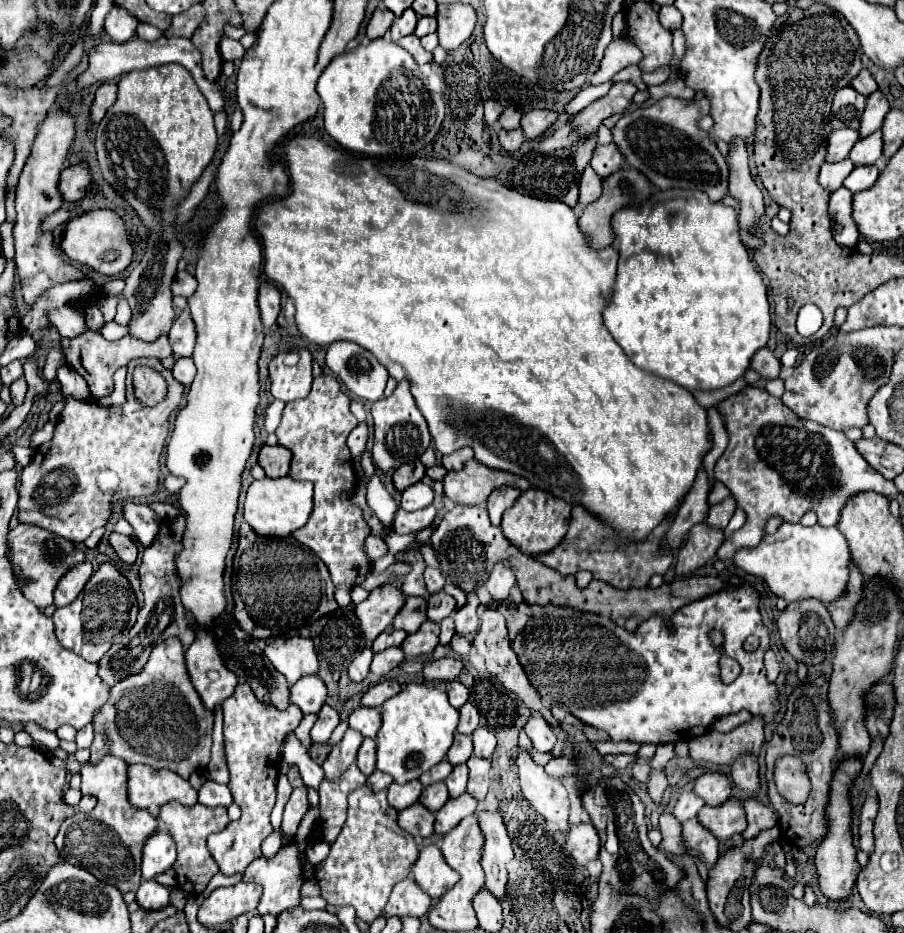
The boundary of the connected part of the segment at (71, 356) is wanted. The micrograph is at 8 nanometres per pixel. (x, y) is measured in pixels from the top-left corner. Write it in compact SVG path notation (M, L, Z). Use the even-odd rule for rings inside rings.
M86 332L82 336L76 336L72 340L68 338L62 338L60 342L62 350L64 350L64 356L68 360L68 366L72 366L82 378L86 378L88 382L88 388L90 388L90 394L94 398L102 398L102 396L110 396L112 390L114 390L114 380L112 380L112 374L126 366L132 358L140 358L140 356L146 356L146 354L154 354L154 356L160 356L160 358L166 358L168 354L172 354L172 348L168 344L168 336L164 334L164 338L158 338L156 342L140 342L140 338L132 338L132 336L124 336L122 340L116 340L116 342L108 342L104 340L100 334L92 334L92 332Z

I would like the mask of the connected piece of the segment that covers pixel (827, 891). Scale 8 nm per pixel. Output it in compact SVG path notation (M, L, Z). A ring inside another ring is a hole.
M850 758L840 762L840 766L836 768L834 780L832 780L832 790L830 790L830 802L828 802L828 834L826 838L820 842L818 850L816 850L816 870L818 870L818 886L820 892L834 900L834 902L842 902L846 898L852 896L852 888L856 882L856 876L860 872L860 864L856 862L856 848L852 844L852 834L850 834L850 786L854 782L856 776L860 776L862 764L858 758Z

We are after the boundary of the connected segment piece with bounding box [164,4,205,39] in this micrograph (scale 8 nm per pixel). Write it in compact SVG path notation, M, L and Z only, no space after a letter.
M194 4L190 10L182 12L182 14L172 16L172 24L168 30L164 30L166 38L172 36L180 36L180 38L192 38L196 28L204 20L204 9L200 4Z

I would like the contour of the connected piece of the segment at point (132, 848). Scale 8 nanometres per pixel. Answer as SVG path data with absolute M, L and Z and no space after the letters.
M108 754L98 764L82 764L80 774L80 790L96 796L98 804L90 814L74 814L66 818L54 844L64 860L72 860L78 866L84 864L90 874L94 874L102 882L116 886L122 892L136 892L142 882L142 848L146 838L150 838L158 830L158 820L148 810L138 810L128 802L128 764L124 760Z

